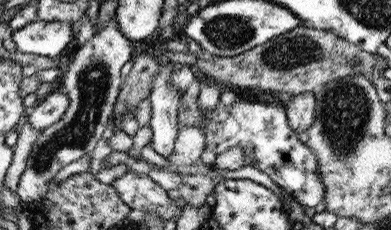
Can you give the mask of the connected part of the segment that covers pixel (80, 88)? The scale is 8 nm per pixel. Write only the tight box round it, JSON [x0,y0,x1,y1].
[16,17,139,203]

